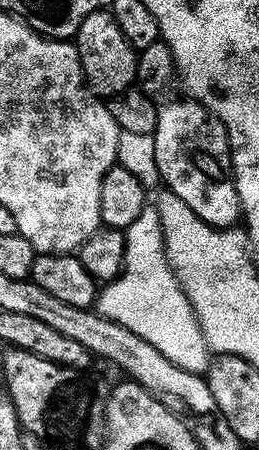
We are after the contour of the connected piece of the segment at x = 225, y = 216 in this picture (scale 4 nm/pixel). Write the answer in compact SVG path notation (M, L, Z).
M170 94L163 100L166 101L157 105L158 118L152 133L161 183L176 194L188 210L212 227L235 227L242 215L242 207L234 189L230 143L224 126L209 108L198 112L196 106L188 106L184 102L184 94Z

